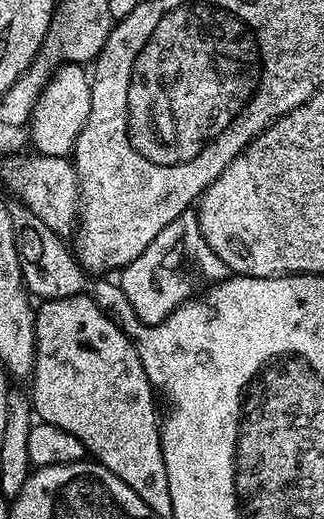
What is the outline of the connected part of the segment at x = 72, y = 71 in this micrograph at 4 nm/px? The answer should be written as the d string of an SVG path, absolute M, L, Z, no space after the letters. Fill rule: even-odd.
M60 64L51 81L43 88L31 111L29 129L34 151L40 156L70 157L81 130L91 113L91 76L82 64Z

